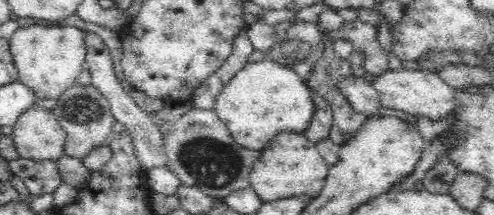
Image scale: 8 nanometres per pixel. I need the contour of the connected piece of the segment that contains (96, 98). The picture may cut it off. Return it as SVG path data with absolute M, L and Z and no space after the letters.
M73 84L57 98L52 111L66 131L64 154L68 156L82 159L94 148L107 144L113 134L112 126L116 120L109 100L94 85L86 87Z

